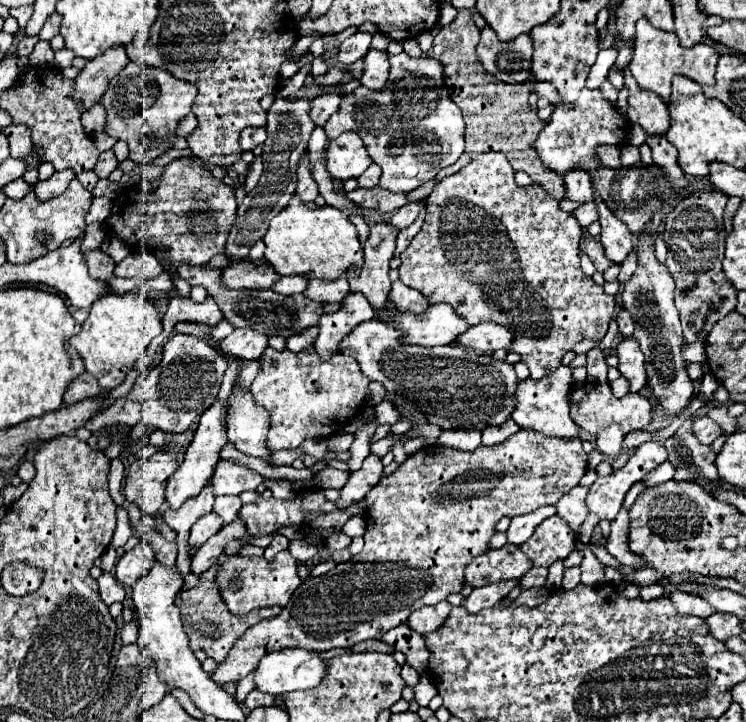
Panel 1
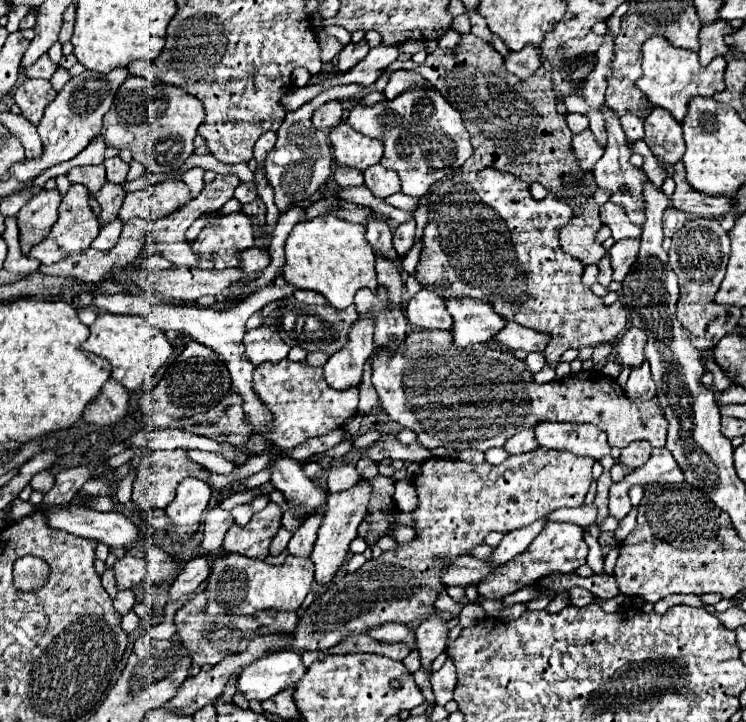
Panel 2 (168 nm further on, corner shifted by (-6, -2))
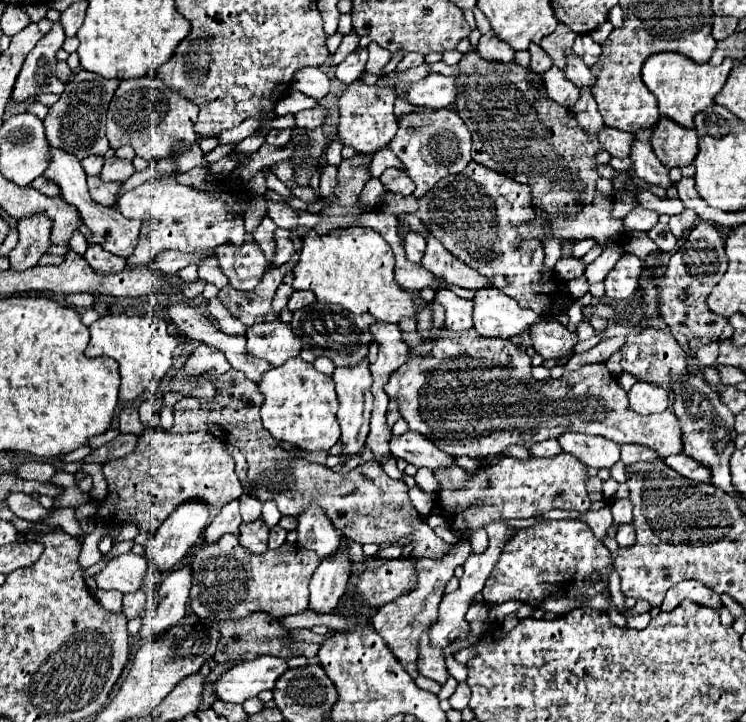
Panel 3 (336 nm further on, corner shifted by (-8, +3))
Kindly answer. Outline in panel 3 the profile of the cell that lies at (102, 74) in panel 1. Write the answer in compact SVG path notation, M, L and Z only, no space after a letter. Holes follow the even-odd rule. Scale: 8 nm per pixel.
M84 69L78 71L66 83L66 89L60 95L60 99L48 109L48 115L44 119L46 139L54 147L60 147L66 153L72 153L80 159L84 159L86 155L104 155L108 151L106 111L118 85L120 85L118 79L102 79L96 73L90 73Z

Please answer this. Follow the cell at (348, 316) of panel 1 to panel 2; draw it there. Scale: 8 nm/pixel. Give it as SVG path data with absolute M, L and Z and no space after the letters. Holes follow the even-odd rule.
M360 318L348 336L348 346L330 356L324 366L324 376L330 388L344 390L352 386L360 386L362 368L366 360L374 354L374 322L370 318Z

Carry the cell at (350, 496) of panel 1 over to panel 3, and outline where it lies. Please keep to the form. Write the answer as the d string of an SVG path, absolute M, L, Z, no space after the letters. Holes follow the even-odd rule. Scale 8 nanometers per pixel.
M340 537L340 549L324 557L310 581L310 609L316 613L330 613L338 599L346 591L346 583L352 569L352 559L348 555L348 539Z

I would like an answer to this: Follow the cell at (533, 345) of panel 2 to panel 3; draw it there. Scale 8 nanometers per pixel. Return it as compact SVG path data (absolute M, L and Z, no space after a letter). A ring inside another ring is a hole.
M544 317L532 327L528 327L528 335L532 339L532 347L544 359L550 359L550 357L560 359L566 353L572 353L572 347L578 343L576 333L570 333L556 319L544 319Z

